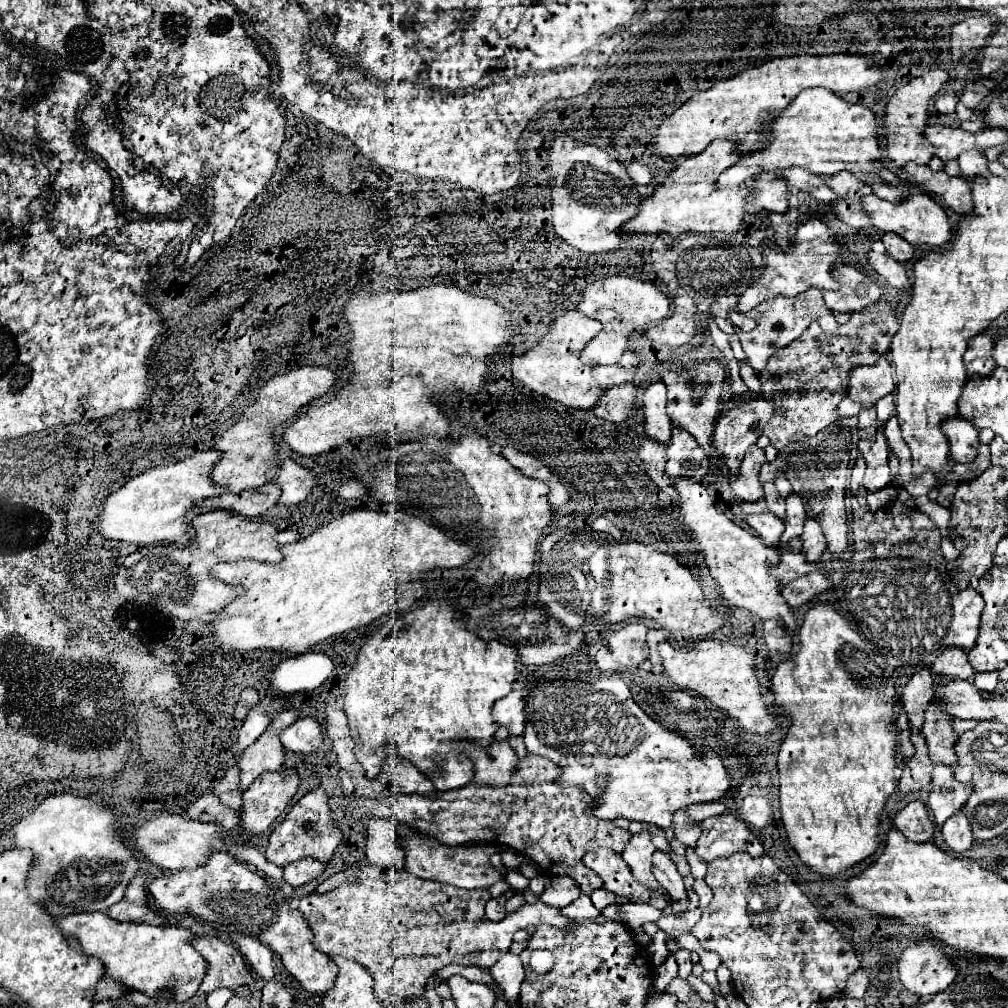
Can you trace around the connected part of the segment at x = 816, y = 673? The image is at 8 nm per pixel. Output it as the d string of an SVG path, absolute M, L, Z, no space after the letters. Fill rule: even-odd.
M815 603L809 613L805 615L805 621L799 629L799 651L777 665L775 675L773 675L773 695L775 695L775 703L777 703L777 713L783 717L791 719L791 727L789 733L785 737L785 741L781 743L781 751L779 751L779 801L781 801L781 821L783 827L787 831L787 839L791 843L791 847L795 849L795 853L799 855L801 863L805 867L809 867L813 873L819 873L823 877L835 877L839 873L843 873L845 869L861 863L863 859L871 857L877 847L879 847L879 817L883 813L883 807L887 805L889 797L895 793L897 787L897 761L895 761L895 747L899 745L897 741L897 729L895 729L895 721L897 721L897 713L893 713L893 707L897 705L897 701L901 699L901 691L903 685L907 683L907 675L905 669L899 665L899 661L891 661L891 659L883 659L883 655L879 655L877 651L873 651L865 641L861 641L859 633L851 631L849 623L831 607L831 605L823 605L823 603Z

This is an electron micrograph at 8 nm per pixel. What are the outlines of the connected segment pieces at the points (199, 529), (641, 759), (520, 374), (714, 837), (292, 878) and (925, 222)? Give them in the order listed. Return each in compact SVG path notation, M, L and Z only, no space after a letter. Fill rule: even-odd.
M211 511L197 515L191 525L195 529L195 539L191 541L191 545L173 549L175 562L178 565L187 565L190 571L211 569L218 563L237 559L259 559L269 563L279 563L283 559L281 545L275 541L279 529L267 521L249 521L229 511Z
M553 683L551 691L545 685L535 687L535 693L541 693L537 689L541 689L549 695L549 705L547 705L547 709L539 707L539 713L541 713L539 719L527 723L527 729L525 729L525 735L523 735L527 751L541 755L541 757L547 757L563 769L563 775L559 779L561 787L569 787L569 785L583 787L589 795L597 795L605 787L603 789L603 801L599 805L599 819L611 819L613 821L617 817L625 817L629 821L641 821L641 823L647 823L647 825L655 825L659 829L669 829L673 825L675 811L687 809L689 805L695 805L695 803L717 801L717 799L725 797L727 791L731 791L733 785L731 785L729 773L727 773L727 769L721 761L721 755L717 751L713 751L713 749L697 751L693 745L689 745L689 741L683 735L667 731L657 721L647 717L647 713L637 703L633 703L633 699L629 699L629 697L627 697L627 705L623 701L617 701L617 697L615 697L615 709L611 709L611 713L633 713L633 751L631 751L631 755L611 755L611 759L603 759L603 755L583 755L583 753L569 751L569 747L559 747L553 737L557 733L555 731L557 725L567 725L565 711L577 711L577 713L579 713L579 709L605 709L607 711L607 705L613 705L613 699L607 699L607 697L603 699L603 697L597 695L597 699L589 701L589 705L587 705L583 701L583 683Z
M567 311L553 323L551 331L543 337L543 341L537 347L527 351L525 355L513 357L513 361L509 363L509 369L511 369L513 377L521 385L529 387L531 391L541 393L567 407L587 411L587 409L595 407L597 401L601 399L601 395L609 389L607 385L595 381L595 377L593 377L595 363L585 365L579 361L579 353L601 329L603 329L603 325L597 319L591 319L579 311Z
M719 815L709 817L703 823L703 835L699 837L697 853L699 857L709 863L717 857L727 857L737 851L747 851L749 855L763 855L763 845L743 819L735 815Z
M299 859L291 865L285 865L285 881L293 887L305 885L311 879L319 877L325 871L327 863L319 861L319 859Z
M907 183L905 187L911 187L911 191L915 191L915 199L905 199L901 205L893 205L885 199L879 199L877 195L863 197L863 207L865 207L871 223L883 233L897 233L911 245L941 247L941 245L949 243L951 235L953 235L953 223L951 223L949 215L945 213L945 209L931 199L923 199L923 195L919 195L919 189L915 185Z

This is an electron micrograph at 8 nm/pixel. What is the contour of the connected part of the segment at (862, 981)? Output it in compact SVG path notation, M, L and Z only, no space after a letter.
M859 968L848 977L846 987L843 991L844 995L851 998L863 999L865 991L869 985L869 974Z

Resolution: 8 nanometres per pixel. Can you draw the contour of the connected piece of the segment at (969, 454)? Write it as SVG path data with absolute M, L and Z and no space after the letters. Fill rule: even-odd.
M947 419L943 423L943 433L951 439L951 457L957 463L971 463L979 449L979 431L971 427L965 419Z

